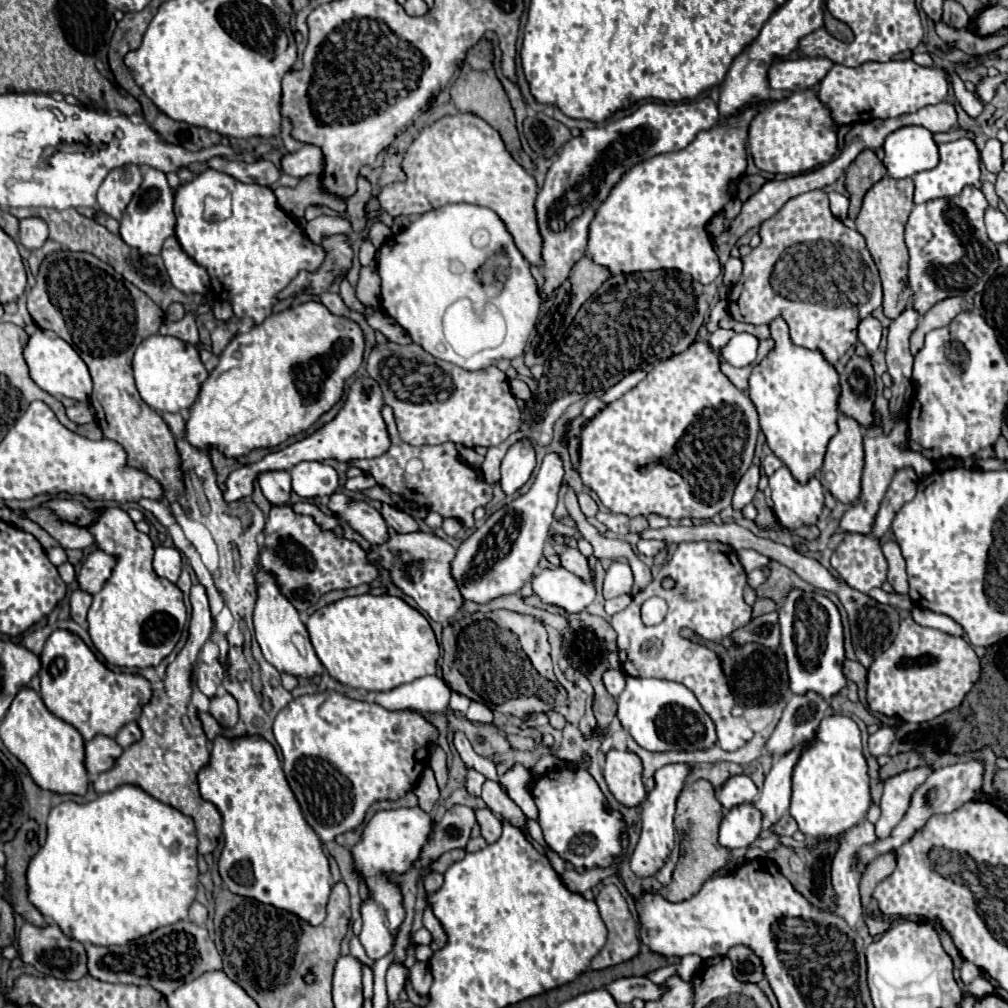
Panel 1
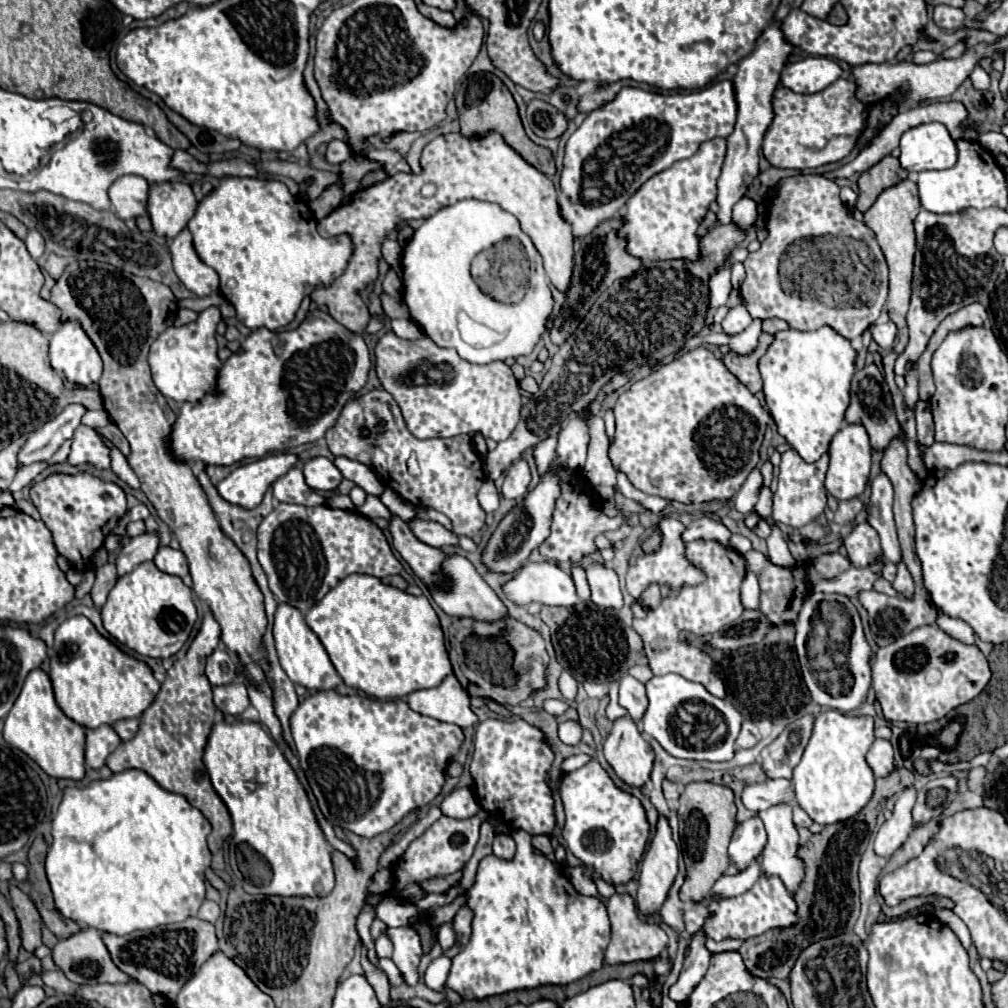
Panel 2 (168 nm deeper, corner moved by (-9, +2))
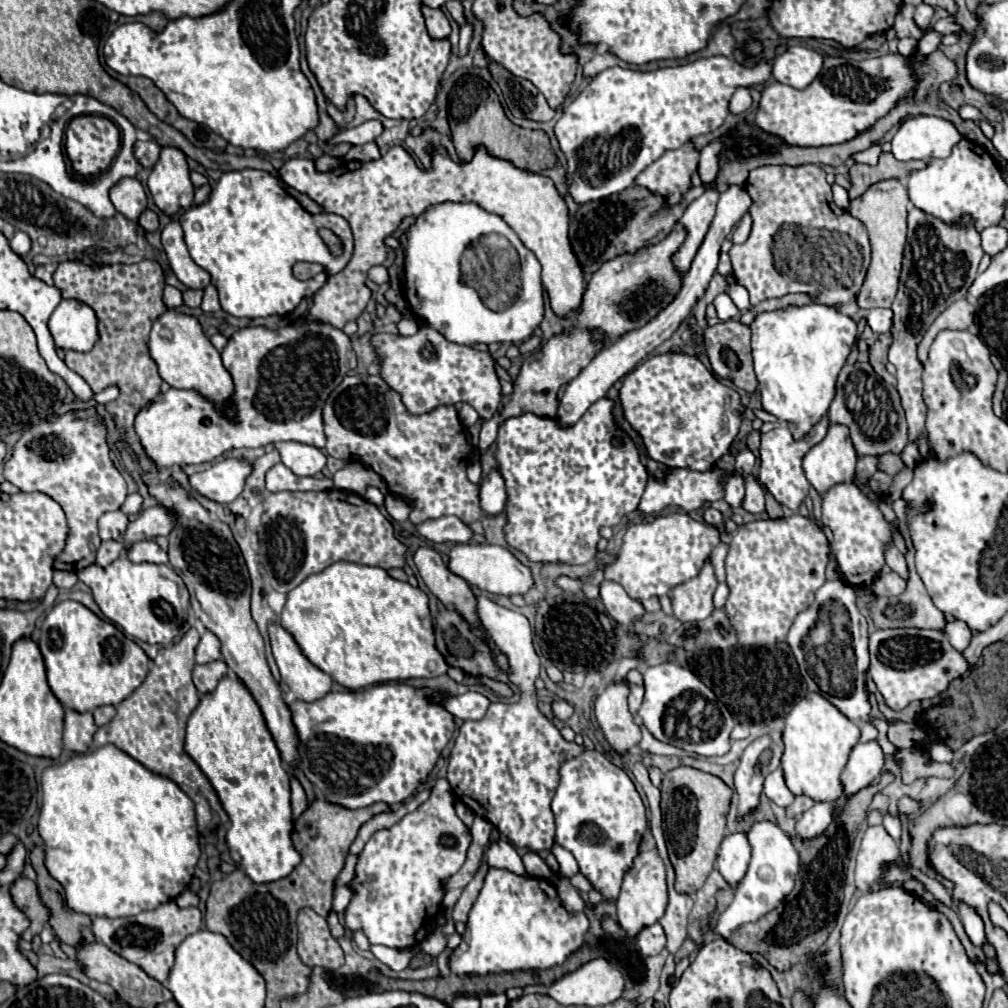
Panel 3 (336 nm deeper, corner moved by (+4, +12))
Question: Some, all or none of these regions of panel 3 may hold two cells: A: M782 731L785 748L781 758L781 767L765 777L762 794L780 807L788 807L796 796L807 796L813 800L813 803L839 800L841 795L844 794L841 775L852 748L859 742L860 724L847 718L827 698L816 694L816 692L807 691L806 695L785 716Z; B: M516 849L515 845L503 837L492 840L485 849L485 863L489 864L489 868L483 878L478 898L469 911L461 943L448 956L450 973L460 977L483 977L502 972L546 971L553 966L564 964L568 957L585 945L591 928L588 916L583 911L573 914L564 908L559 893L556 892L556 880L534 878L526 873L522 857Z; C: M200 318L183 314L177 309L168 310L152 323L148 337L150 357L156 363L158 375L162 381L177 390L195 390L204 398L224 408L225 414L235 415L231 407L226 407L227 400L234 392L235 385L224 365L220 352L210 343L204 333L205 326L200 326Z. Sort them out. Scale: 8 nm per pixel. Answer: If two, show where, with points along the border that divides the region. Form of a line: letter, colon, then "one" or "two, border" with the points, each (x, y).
A: two, border (781, 767), (785, 786), (794, 797)
B: two, border (489, 867), (509, 869), (515, 873), (528, 875)
C: one

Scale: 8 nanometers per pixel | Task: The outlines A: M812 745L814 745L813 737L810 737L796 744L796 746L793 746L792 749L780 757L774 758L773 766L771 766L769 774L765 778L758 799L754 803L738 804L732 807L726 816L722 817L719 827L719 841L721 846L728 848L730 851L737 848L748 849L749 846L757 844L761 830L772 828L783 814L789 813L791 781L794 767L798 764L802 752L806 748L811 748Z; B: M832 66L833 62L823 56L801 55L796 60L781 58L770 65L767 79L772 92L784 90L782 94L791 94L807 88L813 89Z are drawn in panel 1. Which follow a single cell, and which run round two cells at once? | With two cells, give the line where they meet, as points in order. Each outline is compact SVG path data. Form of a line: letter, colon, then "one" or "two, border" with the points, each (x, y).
A: two, border (754, 803), (761, 813), (763, 828)
B: one

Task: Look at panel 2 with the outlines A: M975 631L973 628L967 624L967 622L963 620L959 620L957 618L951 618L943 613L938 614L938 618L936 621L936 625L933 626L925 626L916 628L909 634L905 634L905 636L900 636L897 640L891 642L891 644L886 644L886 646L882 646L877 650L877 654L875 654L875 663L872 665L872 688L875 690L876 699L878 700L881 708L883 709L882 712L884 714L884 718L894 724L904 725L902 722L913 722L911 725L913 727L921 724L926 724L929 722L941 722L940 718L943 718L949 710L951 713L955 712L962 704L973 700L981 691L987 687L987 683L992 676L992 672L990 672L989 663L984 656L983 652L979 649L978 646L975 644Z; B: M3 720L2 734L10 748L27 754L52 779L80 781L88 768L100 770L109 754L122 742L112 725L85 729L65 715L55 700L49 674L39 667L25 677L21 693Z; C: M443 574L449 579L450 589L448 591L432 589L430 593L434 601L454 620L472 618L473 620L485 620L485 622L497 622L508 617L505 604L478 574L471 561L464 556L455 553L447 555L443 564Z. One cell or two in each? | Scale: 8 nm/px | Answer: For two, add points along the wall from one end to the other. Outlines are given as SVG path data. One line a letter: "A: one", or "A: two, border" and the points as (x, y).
A: two, border (935, 625), (938, 625), (952, 637), (964, 643), (974, 643)
B: two, border (86, 729), (84, 731), (83, 755), (87, 768)
C: one

